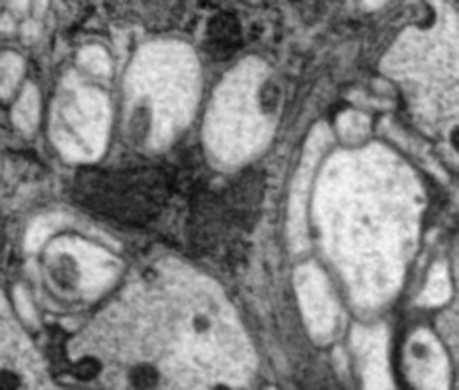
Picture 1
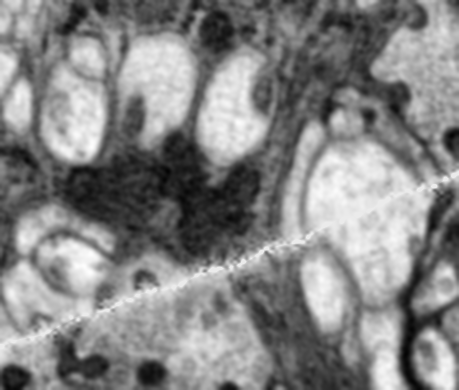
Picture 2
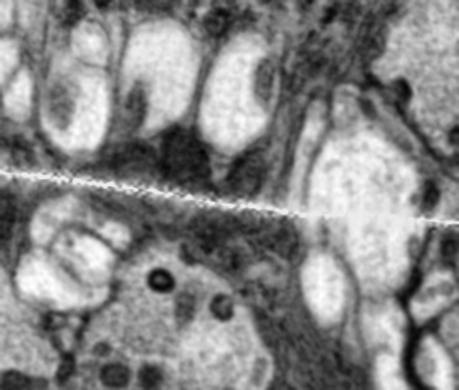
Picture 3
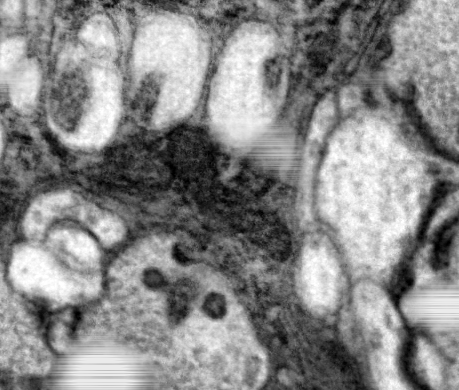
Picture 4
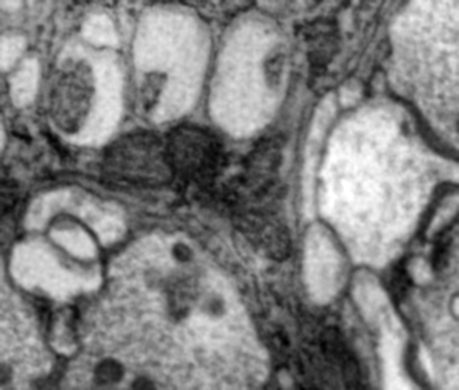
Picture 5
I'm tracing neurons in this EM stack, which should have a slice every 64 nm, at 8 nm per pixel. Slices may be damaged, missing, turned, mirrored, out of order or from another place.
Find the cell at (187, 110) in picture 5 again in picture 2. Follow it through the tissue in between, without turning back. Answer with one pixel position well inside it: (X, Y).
(157, 85)

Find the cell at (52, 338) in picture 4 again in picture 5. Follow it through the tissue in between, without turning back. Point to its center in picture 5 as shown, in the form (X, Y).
(65, 342)

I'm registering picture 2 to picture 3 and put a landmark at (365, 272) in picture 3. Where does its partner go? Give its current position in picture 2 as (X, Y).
(366, 269)

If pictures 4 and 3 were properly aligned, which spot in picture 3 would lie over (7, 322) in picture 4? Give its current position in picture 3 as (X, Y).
(14, 323)

